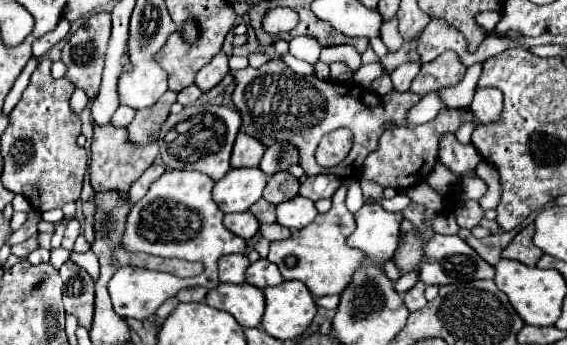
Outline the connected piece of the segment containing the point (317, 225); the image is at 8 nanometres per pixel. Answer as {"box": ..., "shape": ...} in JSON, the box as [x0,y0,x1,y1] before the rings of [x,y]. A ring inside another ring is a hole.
{"box":[268,185,362,297],"shape":[[[342,185],[332,197],[332,209],[328,213],[318,213],[308,227],[292,233],[284,241],[270,243],[268,261],[278,265],[284,279],[298,279],[306,283],[314,297],[342,293],[354,273],[354,267],[358,267],[362,259],[356,249],[350,249],[346,245],[346,237],[354,231],[354,217],[348,209],[344,209],[346,191],[348,187]]]}

